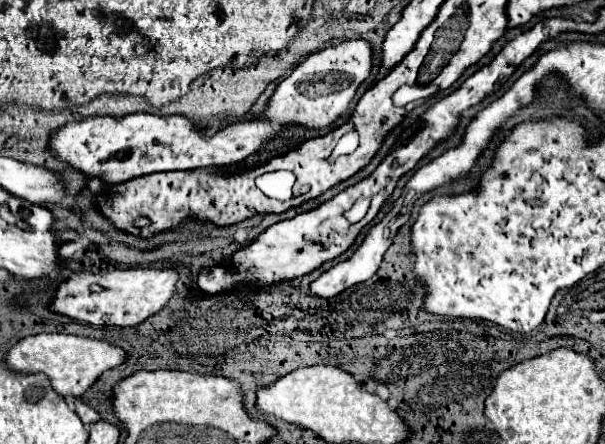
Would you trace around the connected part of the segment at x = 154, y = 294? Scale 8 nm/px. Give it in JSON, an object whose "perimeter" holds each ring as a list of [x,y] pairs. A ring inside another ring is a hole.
{"perimeter":[[[126,269],[110,273],[66,273],[66,279],[58,287],[52,309],[92,325],[118,325],[130,327],[142,323],[146,317],[158,313],[168,305],[176,293],[176,283],[180,281],[180,269]]]}

